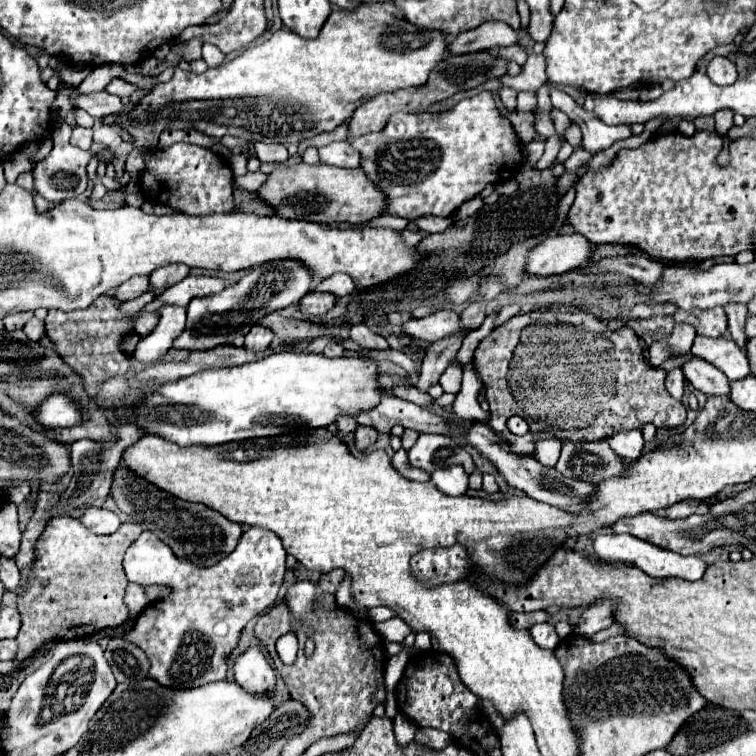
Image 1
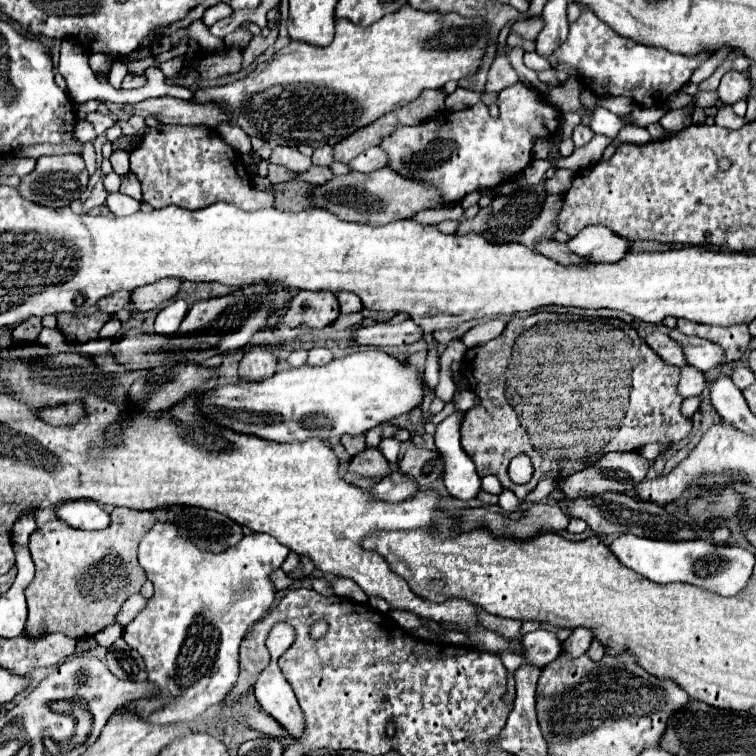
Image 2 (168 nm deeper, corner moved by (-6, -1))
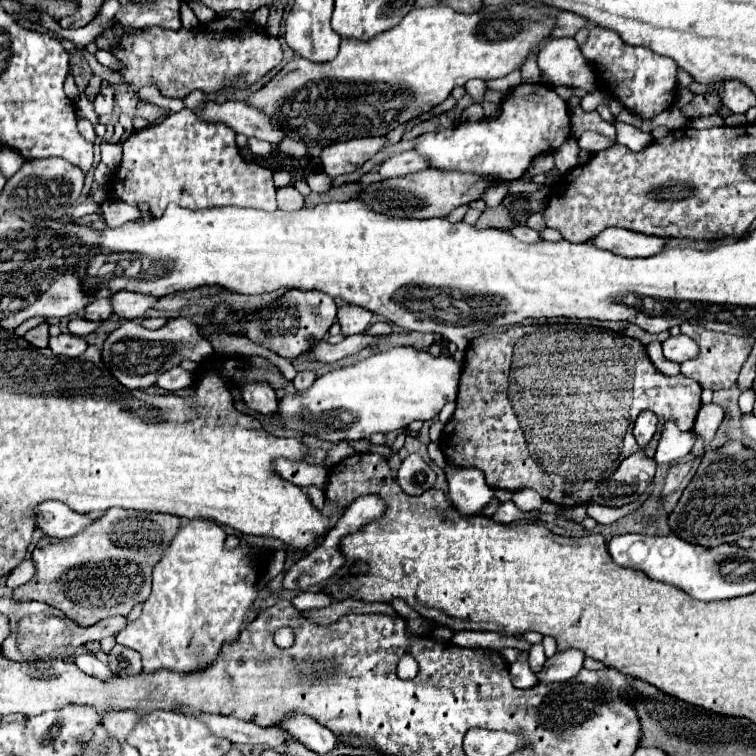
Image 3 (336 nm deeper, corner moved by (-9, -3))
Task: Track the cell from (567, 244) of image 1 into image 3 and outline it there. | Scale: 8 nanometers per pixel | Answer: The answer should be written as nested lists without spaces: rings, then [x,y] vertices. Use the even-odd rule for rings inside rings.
[[[608,228],[602,230],[596,238],[590,240],[592,244],[596,244],[596,248],[614,252],[618,256],[652,256],[662,252],[664,246],[664,238],[656,238],[656,236],[644,236],[644,234],[636,234],[624,228]]]

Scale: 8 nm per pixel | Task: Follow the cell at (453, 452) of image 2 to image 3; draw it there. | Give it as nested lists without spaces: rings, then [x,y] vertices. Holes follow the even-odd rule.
[[[446,466],[444,470],[450,500],[462,516],[478,514],[494,498],[494,490],[486,484],[484,472],[476,468],[456,470],[456,466]]]

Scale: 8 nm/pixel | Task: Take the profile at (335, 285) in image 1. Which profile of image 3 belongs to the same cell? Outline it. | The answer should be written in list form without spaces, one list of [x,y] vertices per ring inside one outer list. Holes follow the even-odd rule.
[[[344,304],[338,310],[338,322],[340,322],[342,332],[346,336],[364,332],[368,328],[370,320],[372,320],[372,312],[370,310],[364,310],[364,308],[356,306],[356,304]]]

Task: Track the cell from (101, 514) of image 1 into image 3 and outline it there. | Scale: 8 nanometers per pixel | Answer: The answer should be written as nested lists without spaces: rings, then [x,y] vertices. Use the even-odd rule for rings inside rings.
[[[42,502],[34,512],[38,528],[42,528],[46,536],[56,536],[56,538],[74,536],[86,530],[94,522],[94,518],[90,518],[88,514],[78,514],[62,502]]]

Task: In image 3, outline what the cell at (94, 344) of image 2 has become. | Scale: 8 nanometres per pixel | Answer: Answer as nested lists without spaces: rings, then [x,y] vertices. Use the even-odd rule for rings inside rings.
[[[60,334],[60,336],[52,336],[52,338],[50,338],[48,348],[50,348],[54,354],[60,354],[60,356],[80,356],[80,354],[84,354],[84,350],[88,348],[88,344],[86,344],[84,338],[80,338],[80,336]]]

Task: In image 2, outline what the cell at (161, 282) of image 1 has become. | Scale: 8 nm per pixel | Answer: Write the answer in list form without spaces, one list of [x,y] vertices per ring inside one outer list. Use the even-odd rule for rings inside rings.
[[[159,280],[157,284],[141,286],[131,292],[131,304],[135,312],[155,310],[163,302],[171,300],[181,286],[181,280]]]

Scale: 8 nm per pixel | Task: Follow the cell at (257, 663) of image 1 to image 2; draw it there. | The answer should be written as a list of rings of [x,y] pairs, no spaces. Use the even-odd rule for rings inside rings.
[[[275,660],[269,664],[265,672],[261,672],[257,684],[255,684],[255,696],[261,708],[273,716],[291,738],[301,738],[305,732],[305,718],[299,708],[297,698],[293,696],[293,690],[289,688],[289,682],[281,676],[281,670],[277,668]]]

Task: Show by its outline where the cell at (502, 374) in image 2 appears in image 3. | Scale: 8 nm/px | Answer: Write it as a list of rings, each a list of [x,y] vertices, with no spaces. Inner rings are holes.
[[[532,324],[528,328],[508,328],[504,332],[490,332],[470,340],[464,356],[456,400],[458,406],[450,422],[444,426],[440,448],[444,450],[448,462],[456,466],[480,468],[490,488],[504,488],[510,492],[532,488],[544,500],[556,502],[562,508],[576,506],[590,500],[592,488],[598,480],[602,480],[606,474],[610,476],[626,456],[640,450],[632,430],[642,410],[652,410],[658,416],[658,432],[644,448],[646,456],[652,458],[662,424],[668,418],[674,418],[680,430],[694,428],[696,414],[702,406],[700,392],[700,384],[684,374],[664,376],[656,372],[646,348],[636,338],[612,330],[574,328],[568,324]],[[518,340],[526,342],[528,346],[516,346]]]

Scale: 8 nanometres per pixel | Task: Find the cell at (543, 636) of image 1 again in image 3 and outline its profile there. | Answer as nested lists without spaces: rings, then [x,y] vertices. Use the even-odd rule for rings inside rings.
[[[532,644],[528,650],[528,664],[534,672],[540,672],[542,666],[546,662],[546,654],[544,654],[544,646],[542,644]]]

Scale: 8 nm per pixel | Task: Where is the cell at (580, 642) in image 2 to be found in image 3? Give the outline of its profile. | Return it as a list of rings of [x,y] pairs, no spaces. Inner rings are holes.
[[[568,648],[562,652],[556,652],[552,658],[546,660],[542,672],[538,674],[540,682],[566,682],[574,678],[584,662],[582,650]]]

